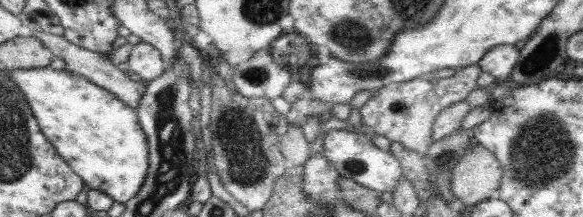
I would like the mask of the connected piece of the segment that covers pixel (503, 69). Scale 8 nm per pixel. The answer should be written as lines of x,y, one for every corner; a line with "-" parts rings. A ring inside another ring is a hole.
497,45
485,52
476,64
481,71
489,73
496,81
502,81
511,74
517,58
519,51
514,45

